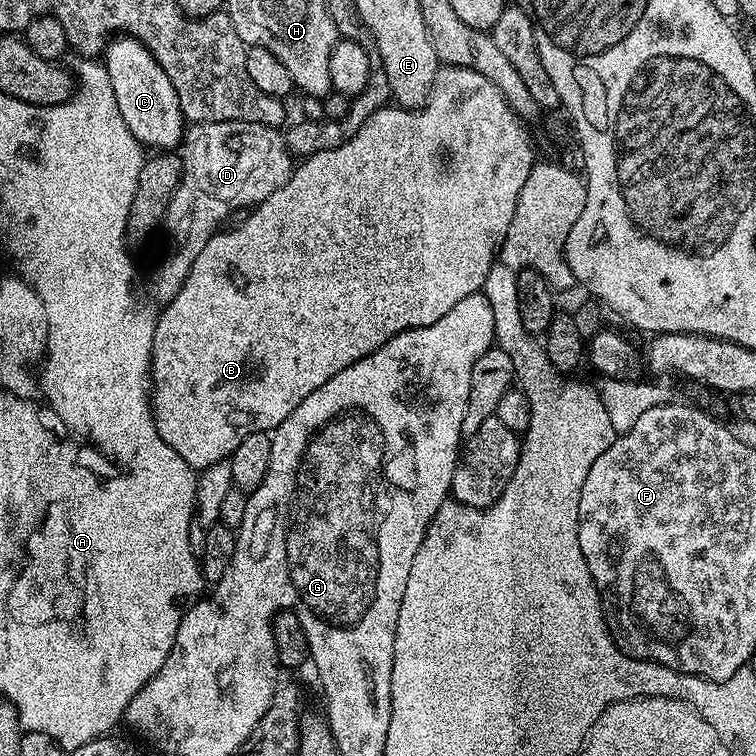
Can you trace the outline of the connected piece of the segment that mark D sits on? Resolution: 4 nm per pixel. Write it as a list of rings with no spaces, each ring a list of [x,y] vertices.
[[[206,122],[205,124],[193,123],[184,133],[182,141],[182,159],[184,169],[180,184],[170,198],[170,206],[164,215],[162,236],[164,232],[164,245],[160,248],[160,257],[148,276],[148,292],[157,300],[160,306],[166,305],[182,290],[182,282],[186,282],[186,274],[190,274],[190,266],[202,254],[206,242],[216,235],[223,220],[227,221],[236,208],[253,209],[262,203],[274,190],[286,186],[292,177],[294,157],[288,151],[280,128],[271,128],[258,122]]]

